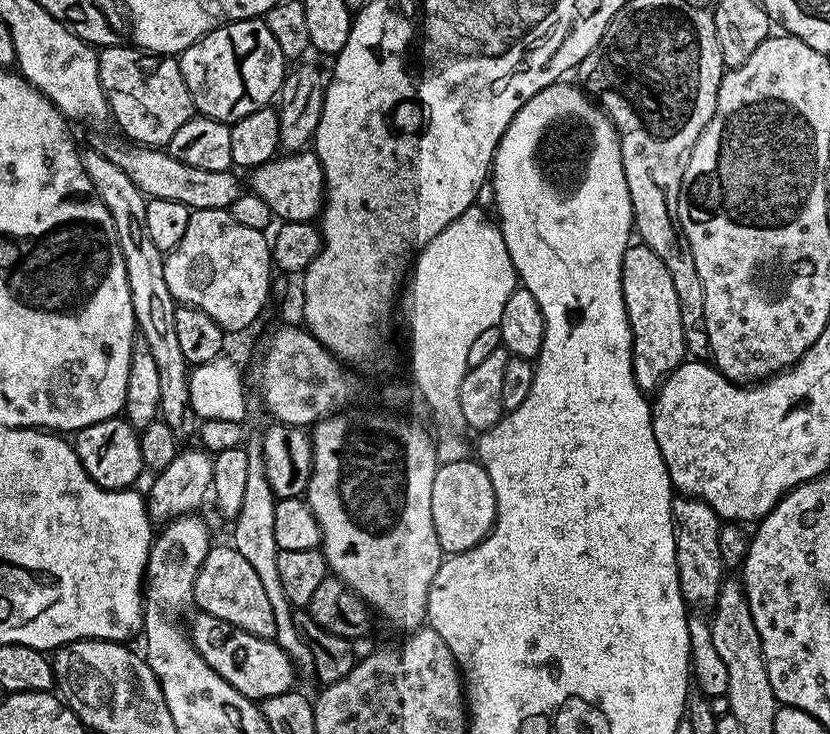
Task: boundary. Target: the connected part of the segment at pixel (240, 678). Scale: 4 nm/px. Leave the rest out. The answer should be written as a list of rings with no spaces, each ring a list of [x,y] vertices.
[[[197,611],[196,617],[190,625],[190,637],[193,646],[198,654],[202,656],[203,661],[214,670],[215,674],[224,678],[239,694],[245,695],[248,700],[262,702],[266,698],[270,698],[274,694],[282,694],[283,692],[293,691],[295,680],[298,680],[298,673],[292,660],[283,652],[282,646],[276,644],[275,639],[266,637],[256,637],[246,630],[239,629],[230,622],[223,621],[222,618],[215,617],[214,614]]]

